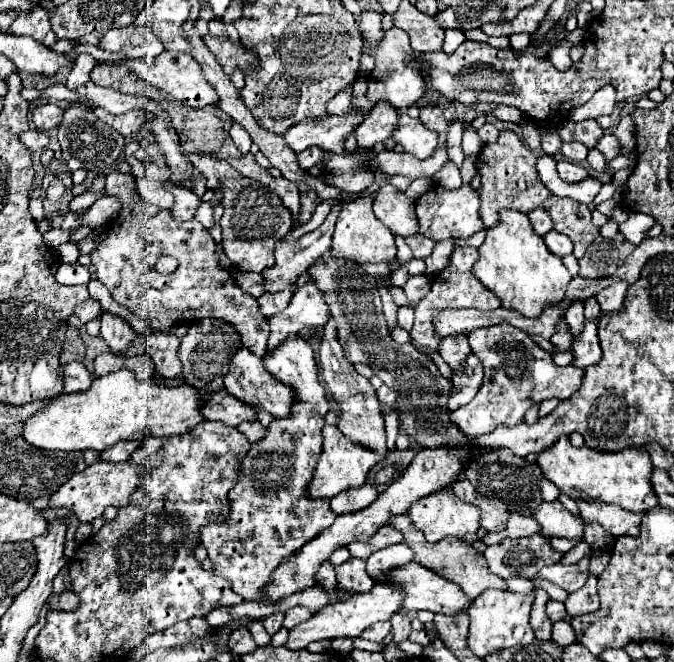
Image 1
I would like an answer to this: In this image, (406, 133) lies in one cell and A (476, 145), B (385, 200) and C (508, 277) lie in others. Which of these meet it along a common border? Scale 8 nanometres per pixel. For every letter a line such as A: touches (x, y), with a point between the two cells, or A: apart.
A: apart
B: apart
C: apart

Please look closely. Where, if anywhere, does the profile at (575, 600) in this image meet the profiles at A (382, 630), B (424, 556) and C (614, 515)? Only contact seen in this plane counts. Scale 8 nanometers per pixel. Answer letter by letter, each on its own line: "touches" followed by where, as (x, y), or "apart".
A: apart
B: apart
C: apart

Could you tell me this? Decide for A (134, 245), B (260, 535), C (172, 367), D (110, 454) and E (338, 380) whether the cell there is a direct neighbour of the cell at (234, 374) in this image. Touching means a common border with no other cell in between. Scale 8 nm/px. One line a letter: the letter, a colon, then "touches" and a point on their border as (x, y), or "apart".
A: touches (251, 351)
B: touches (285, 382)
C: apart
D: apart
E: apart

